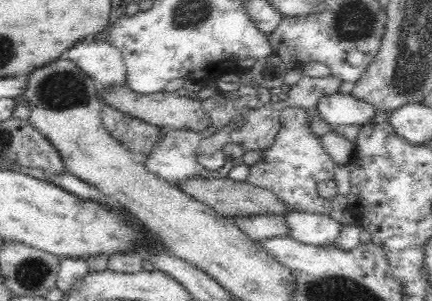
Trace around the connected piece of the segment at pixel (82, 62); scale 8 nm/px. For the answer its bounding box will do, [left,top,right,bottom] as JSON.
[65,40,127,89]

